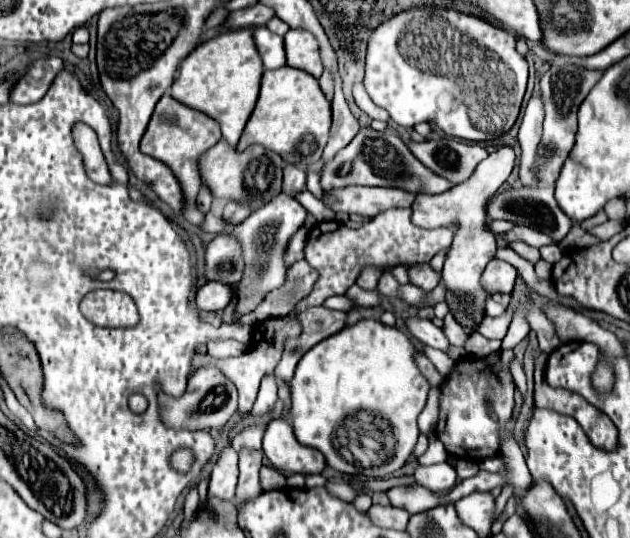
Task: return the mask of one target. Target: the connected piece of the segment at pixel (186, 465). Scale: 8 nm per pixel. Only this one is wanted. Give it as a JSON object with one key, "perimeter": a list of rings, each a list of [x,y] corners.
{"perimeter":[[[180,449],[180,451],[174,451],[172,457],[170,457],[170,463],[176,471],[180,473],[188,473],[194,465],[194,455],[190,449]]]}

